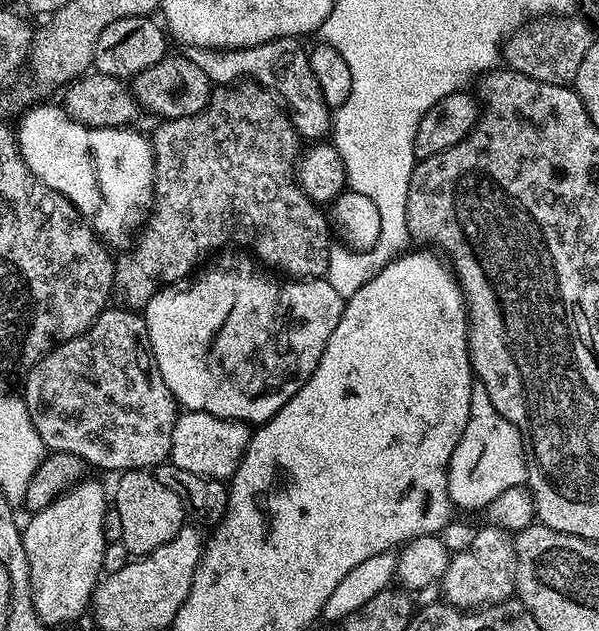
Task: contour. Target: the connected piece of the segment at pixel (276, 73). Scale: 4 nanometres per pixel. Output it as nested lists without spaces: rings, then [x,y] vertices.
[[[273,39],[255,47],[241,47],[231,51],[219,51],[213,47],[189,48],[188,57],[200,69],[206,67],[211,84],[233,85],[242,80],[250,80],[274,92],[275,96],[284,104],[290,122],[297,129],[303,140],[318,141],[331,130],[332,111],[322,96],[320,85],[316,81],[316,73],[312,73],[310,56],[298,48],[299,40]]]

